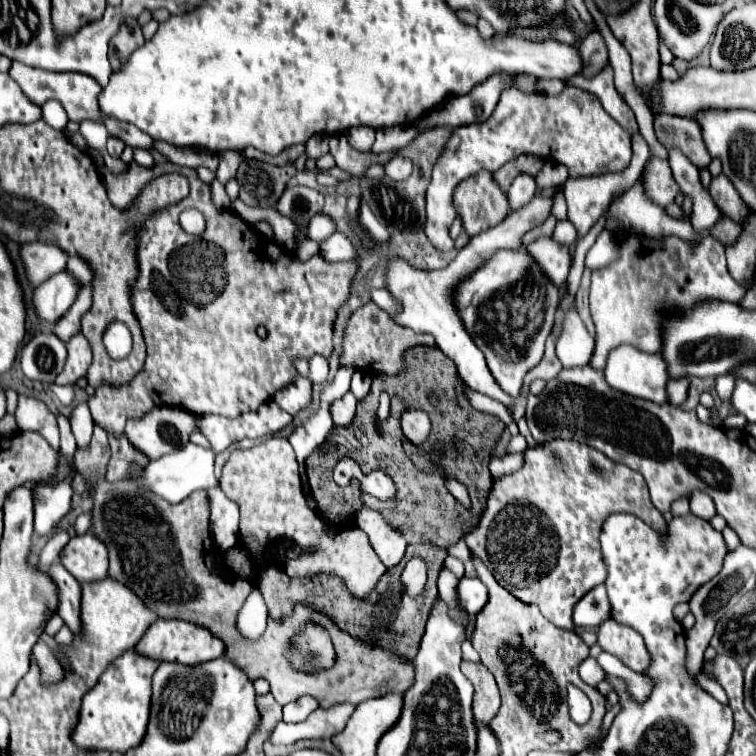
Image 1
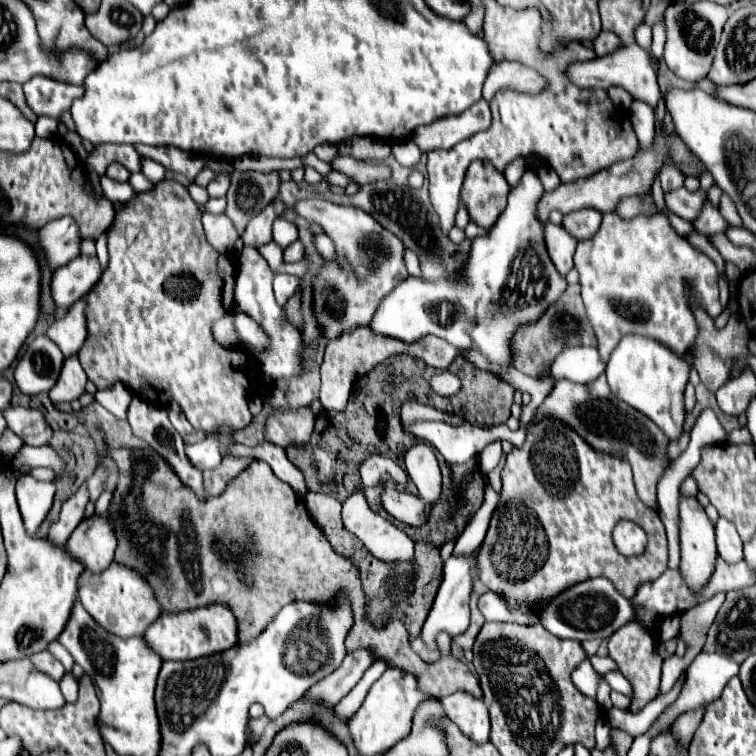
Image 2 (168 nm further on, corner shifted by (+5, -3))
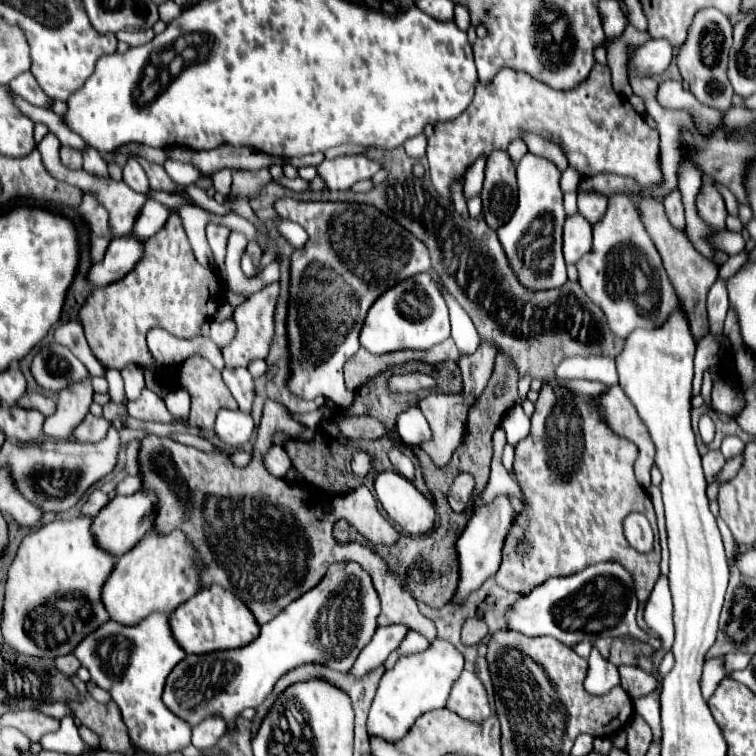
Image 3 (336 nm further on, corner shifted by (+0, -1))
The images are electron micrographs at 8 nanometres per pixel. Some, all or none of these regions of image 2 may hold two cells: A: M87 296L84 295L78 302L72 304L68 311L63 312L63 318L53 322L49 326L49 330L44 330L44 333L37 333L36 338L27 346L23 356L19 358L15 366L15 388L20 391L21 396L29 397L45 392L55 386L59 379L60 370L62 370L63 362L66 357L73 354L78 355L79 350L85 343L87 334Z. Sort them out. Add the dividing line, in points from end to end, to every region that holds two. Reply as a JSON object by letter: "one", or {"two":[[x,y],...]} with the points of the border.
{"A":{"two":[[44,332],[56,345],[66,356]]}}

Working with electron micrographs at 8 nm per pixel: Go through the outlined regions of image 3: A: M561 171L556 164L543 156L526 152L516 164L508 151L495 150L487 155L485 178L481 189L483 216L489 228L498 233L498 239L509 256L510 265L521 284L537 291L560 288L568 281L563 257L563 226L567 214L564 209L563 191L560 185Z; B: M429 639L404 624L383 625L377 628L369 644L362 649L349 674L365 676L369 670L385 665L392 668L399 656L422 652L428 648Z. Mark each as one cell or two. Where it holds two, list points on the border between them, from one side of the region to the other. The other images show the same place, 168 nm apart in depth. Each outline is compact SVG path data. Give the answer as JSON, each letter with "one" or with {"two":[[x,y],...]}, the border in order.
{"A":{"two":[[516,164],[517,203],[511,217],[497,231]]},"B":{"two":[[411,630],[400,645],[385,660],[385,664]]}}

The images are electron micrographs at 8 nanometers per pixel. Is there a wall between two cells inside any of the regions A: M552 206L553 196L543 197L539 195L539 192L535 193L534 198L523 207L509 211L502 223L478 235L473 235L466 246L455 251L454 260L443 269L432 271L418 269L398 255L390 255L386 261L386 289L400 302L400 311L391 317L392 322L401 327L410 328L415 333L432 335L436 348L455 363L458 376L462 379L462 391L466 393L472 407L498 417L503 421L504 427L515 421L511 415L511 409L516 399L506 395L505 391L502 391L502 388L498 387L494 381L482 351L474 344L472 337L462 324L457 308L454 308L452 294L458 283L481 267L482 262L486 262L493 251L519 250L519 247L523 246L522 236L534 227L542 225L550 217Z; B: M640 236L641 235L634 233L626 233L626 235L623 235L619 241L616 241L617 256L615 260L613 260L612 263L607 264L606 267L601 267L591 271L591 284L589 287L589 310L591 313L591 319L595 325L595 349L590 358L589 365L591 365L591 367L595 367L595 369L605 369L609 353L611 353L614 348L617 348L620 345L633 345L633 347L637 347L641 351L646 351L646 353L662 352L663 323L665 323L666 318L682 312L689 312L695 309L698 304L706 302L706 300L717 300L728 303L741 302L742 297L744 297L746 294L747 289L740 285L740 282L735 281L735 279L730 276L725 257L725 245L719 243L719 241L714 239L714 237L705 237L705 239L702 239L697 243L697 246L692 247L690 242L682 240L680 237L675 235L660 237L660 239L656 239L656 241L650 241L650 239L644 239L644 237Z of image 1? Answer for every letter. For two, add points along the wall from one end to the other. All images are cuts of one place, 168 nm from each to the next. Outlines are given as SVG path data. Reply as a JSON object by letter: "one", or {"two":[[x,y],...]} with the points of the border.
{"A":{"two":[[462,381],[474,390],[496,398],[510,409]]},"B":"one"}

